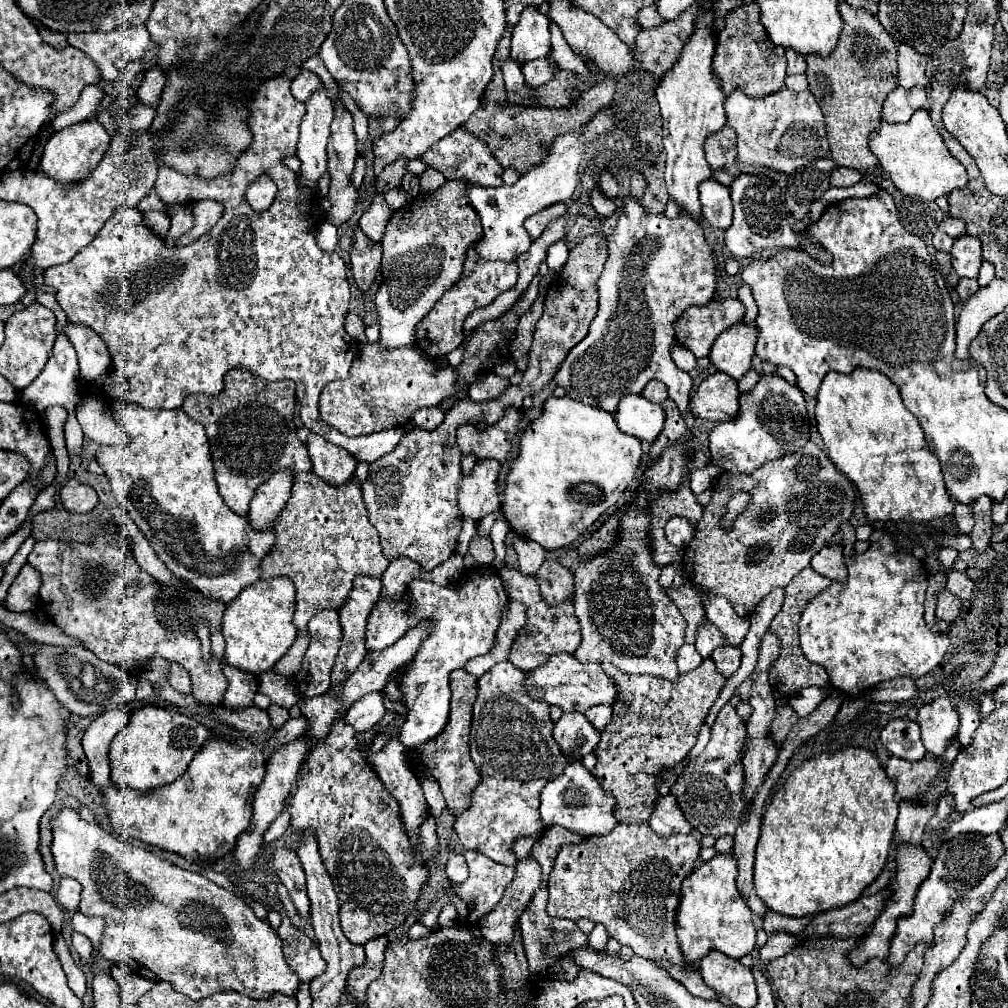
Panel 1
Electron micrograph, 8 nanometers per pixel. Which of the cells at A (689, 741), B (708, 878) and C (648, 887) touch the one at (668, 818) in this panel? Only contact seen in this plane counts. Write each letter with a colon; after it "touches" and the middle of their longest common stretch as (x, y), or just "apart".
A: touches (652, 807)
B: apart
C: touches (666, 836)

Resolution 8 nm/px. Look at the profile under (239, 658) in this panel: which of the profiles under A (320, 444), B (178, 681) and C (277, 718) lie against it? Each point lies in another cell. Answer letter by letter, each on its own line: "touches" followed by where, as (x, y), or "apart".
A: apart
B: apart
C: apart

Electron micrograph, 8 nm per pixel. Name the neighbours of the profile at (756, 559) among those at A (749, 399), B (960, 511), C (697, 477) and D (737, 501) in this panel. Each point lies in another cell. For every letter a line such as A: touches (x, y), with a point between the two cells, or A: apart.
A: touches (766, 462)
B: apart
C: touches (717, 479)
D: touches (739, 513)

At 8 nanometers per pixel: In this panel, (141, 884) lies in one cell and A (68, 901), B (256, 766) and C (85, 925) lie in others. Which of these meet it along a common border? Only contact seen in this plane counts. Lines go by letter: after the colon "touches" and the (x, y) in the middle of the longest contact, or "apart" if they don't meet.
A: touches (80, 885)
B: touches (129, 839)
C: touches (103, 925)

